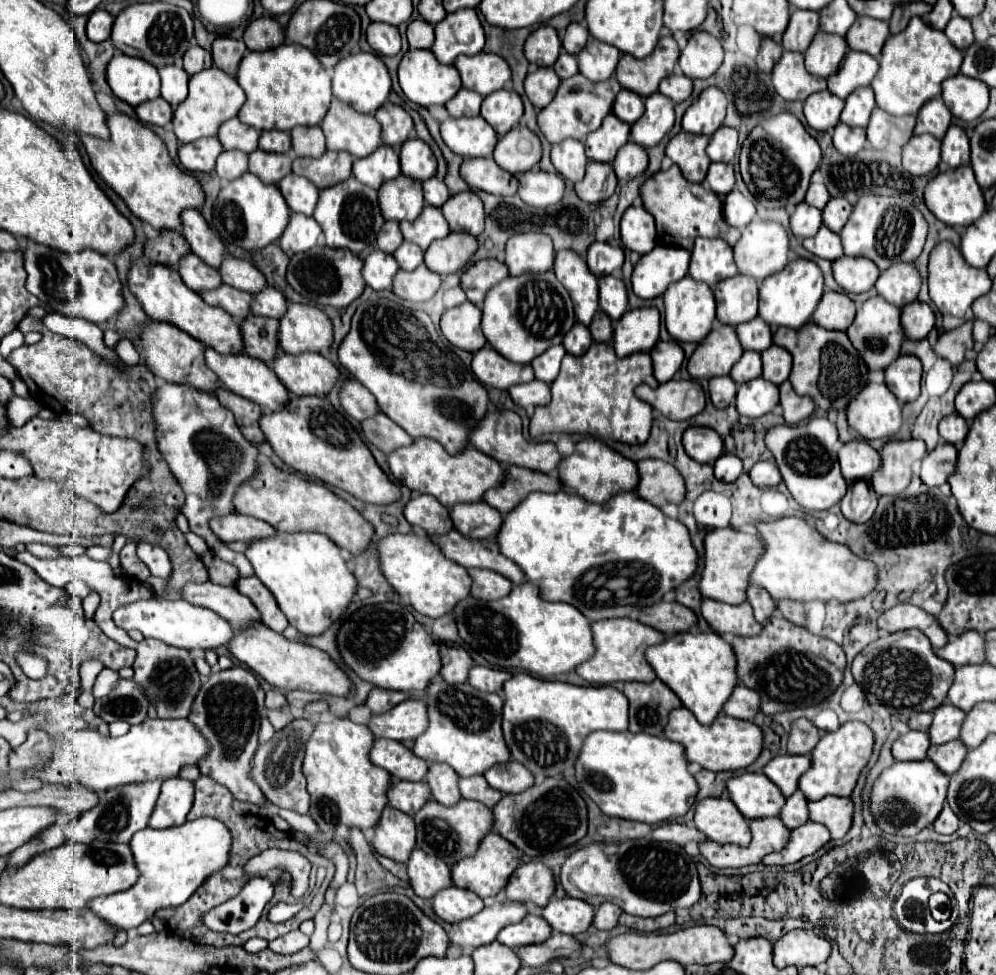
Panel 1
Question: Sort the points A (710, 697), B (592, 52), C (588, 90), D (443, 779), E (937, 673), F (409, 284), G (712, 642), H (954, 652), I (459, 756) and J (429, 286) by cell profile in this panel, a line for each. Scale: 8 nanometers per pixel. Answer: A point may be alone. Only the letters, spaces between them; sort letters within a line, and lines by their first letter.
A G
B
C
D
E
F J
H
I

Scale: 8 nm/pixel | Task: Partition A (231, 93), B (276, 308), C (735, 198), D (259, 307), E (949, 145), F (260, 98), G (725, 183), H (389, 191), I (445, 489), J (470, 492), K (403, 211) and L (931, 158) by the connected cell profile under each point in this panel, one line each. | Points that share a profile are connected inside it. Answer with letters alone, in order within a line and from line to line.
A
B D
C
E
F
G
H K
I J
L

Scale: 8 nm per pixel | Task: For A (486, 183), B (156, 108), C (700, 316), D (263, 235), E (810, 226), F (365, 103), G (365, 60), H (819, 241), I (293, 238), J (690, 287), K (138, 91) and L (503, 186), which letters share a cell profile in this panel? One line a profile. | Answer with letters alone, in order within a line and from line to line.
A L
B
C J
D
E
F G
H
I
K

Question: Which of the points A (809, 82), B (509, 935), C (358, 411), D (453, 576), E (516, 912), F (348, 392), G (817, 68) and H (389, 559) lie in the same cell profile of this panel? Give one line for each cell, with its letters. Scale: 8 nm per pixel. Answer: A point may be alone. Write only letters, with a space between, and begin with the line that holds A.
A
B
C F
D H
E
G

